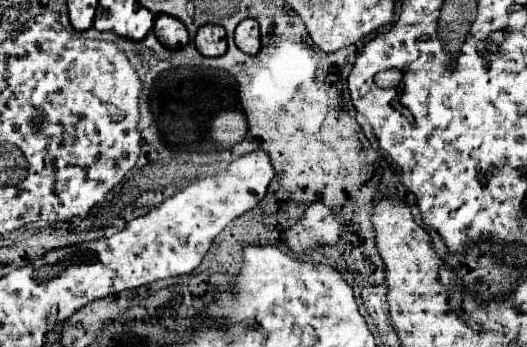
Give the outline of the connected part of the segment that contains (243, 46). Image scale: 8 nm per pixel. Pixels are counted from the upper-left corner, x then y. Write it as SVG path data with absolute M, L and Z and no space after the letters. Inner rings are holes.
M248 18L236 26L236 46L246 54L258 54L260 50L260 30L258 22Z

